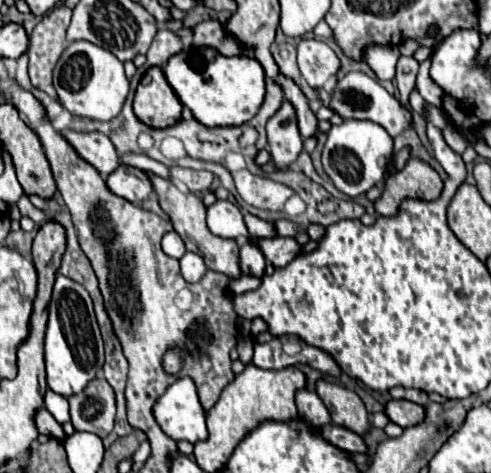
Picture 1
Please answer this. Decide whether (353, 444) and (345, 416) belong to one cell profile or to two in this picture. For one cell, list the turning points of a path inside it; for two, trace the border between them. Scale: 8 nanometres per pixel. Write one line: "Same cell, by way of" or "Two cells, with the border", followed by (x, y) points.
Two cells, with the border (331, 424), (340, 425), (341, 427), (345, 427), (345, 429), (349, 429), (349, 431), (353, 431), (353, 433), (357, 433), (357, 435), (363, 436)

